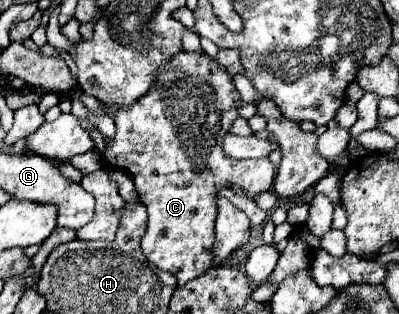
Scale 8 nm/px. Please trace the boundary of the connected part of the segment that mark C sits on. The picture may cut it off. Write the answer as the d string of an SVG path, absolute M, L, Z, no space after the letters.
M179 51L157 73L157 83L151 93L145 93L135 105L127 109L107 109L101 103L105 115L115 121L113 139L105 141L101 155L103 169L125 171L135 181L135 189L149 211L147 233L141 239L143 255L161 271L169 271L177 277L179 287L187 281L207 273L213 267L213 225L217 217L217 193L223 187L239 185L247 197L257 197L271 189L275 179L275 165L268 157L260 159L231 159L223 153L223 137L239 117L241 97L233 85L233 77L219 67L215 59L203 51Z

